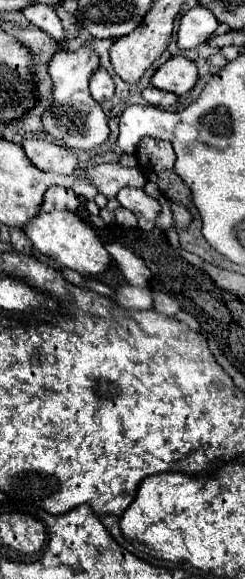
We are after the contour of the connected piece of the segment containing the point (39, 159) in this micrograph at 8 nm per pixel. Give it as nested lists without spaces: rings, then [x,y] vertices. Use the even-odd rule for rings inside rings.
[[[25,139],[21,143],[27,159],[45,173],[59,173],[59,175],[71,175],[77,167],[77,159],[71,151],[53,145],[43,139]]]

